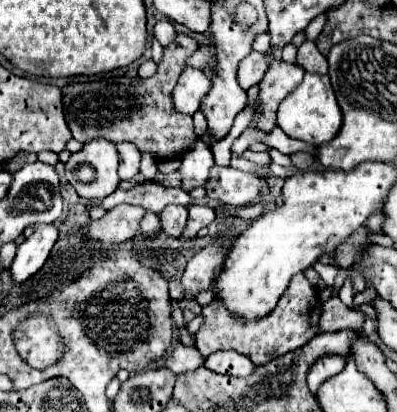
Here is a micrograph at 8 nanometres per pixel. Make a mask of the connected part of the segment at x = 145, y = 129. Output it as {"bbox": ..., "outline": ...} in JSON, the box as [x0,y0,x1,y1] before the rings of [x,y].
{"bbox":[63,33,197,161],"outline":[[[179,33],[167,47],[159,63],[159,69],[149,79],[109,77],[87,83],[71,83],[63,87],[63,111],[73,137],[81,143],[103,137],[113,143],[133,143],[141,153],[149,153],[159,161],[175,159],[189,151],[197,143],[193,131],[193,117],[179,113],[173,107],[173,87],[187,67],[187,59],[193,55],[197,41]]]}

